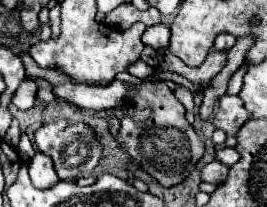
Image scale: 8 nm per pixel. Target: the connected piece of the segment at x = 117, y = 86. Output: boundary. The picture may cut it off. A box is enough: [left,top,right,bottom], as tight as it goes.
[54,80,128,110]

